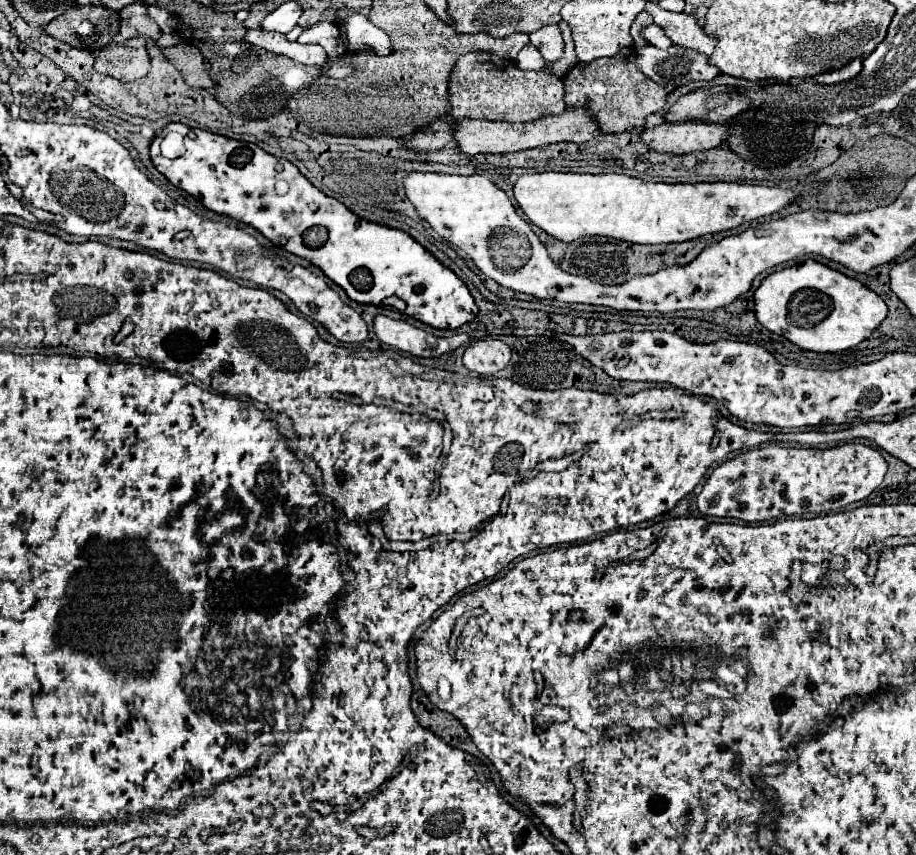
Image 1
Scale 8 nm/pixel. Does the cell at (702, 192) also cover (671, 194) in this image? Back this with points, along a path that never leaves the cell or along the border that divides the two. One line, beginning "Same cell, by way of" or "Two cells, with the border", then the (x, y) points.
Same cell, by way of (687, 194)

